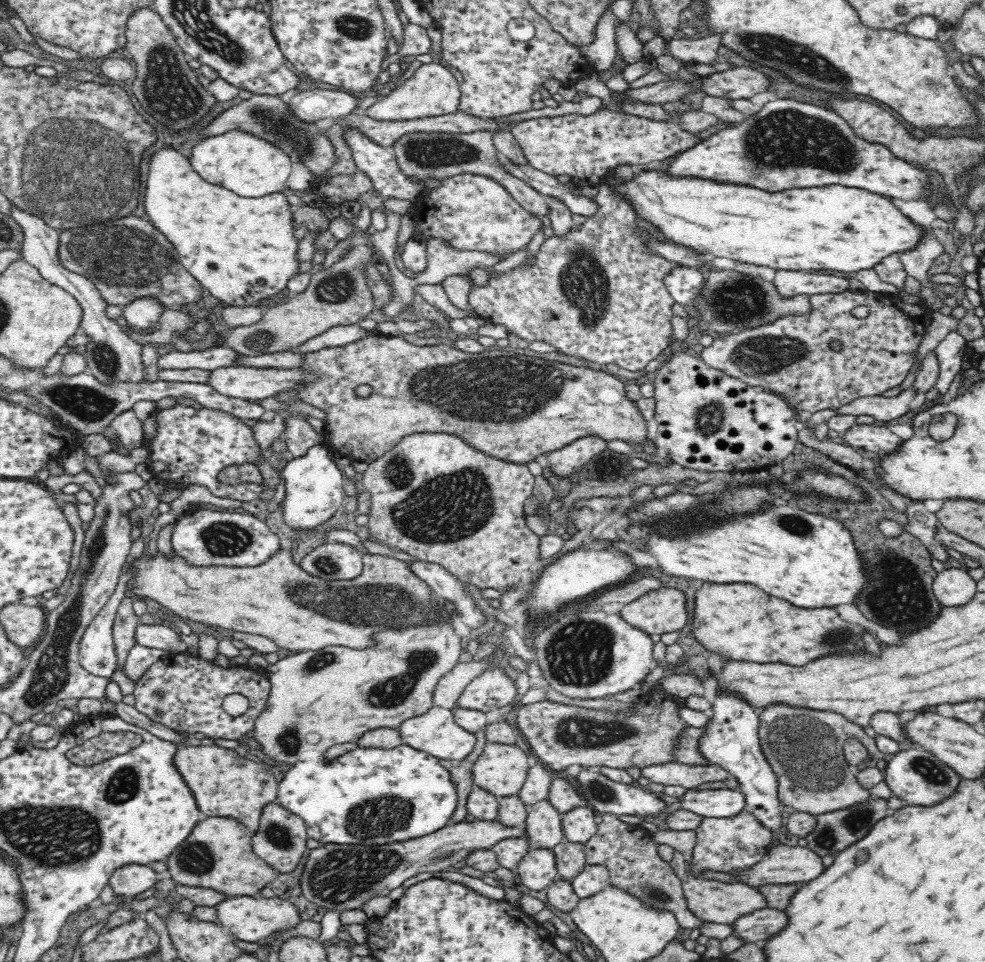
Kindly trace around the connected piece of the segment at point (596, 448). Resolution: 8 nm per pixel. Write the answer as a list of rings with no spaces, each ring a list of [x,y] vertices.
[[[590,434],[574,440],[570,444],[549,453],[548,462],[552,472],[562,478],[570,477],[577,472],[590,458],[607,448],[608,440],[601,436]]]

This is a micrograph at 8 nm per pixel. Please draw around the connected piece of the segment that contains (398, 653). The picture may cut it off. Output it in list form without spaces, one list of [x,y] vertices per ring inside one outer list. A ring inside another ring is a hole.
[[[443,624],[440,626],[430,626],[430,628],[403,628],[385,629],[384,632],[378,633],[373,640],[378,640],[376,646],[372,648],[366,648],[366,650],[352,648],[322,648],[318,652],[299,652],[296,655],[288,655],[285,658],[280,659],[275,664],[267,666],[267,675],[271,682],[271,691],[266,703],[266,708],[260,713],[260,716],[256,719],[255,727],[253,728],[253,734],[256,741],[262,744],[262,750],[271,756],[276,761],[294,764],[306,754],[306,752],[325,753],[330,746],[336,744],[344,744],[344,742],[358,742],[360,737],[369,730],[375,728],[396,728],[408,719],[420,716],[425,712],[428,712],[433,707],[433,692],[438,684],[440,678],[442,678],[447,672],[450,672],[455,664],[458,662],[458,656],[460,656],[460,638],[455,634],[454,628],[451,624]]]

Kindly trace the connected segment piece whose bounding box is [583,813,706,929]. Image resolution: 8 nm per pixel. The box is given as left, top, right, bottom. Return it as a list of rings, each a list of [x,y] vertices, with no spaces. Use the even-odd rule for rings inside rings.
[[[604,813],[597,823],[597,830],[584,845],[587,864],[601,864],[610,873],[609,884],[621,888],[639,898],[650,908],[669,910],[675,914],[682,928],[701,928],[705,922],[689,908],[681,878],[672,865],[658,855],[658,843],[639,825],[626,824],[612,813]]]

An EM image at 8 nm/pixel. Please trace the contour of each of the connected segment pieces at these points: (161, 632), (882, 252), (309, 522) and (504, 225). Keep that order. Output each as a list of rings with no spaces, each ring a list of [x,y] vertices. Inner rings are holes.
[[[142,624],[136,628],[134,641],[140,646],[157,648],[172,652],[185,652],[186,644],[180,640],[179,635],[171,630],[168,624]]]
[[[642,171],[638,176],[634,177],[632,182],[622,184],[614,180],[611,174],[605,182],[613,184],[613,188],[621,194],[625,194],[631,204],[635,208],[638,216],[650,220],[656,228],[660,228],[660,232],[664,234],[664,238],[671,240],[676,244],[688,246],[692,250],[702,254],[701,252],[711,252],[714,256],[730,258],[732,260],[754,264],[758,266],[768,266],[776,270],[799,270],[811,272],[826,272],[839,270],[840,272],[856,273],[858,270],[866,270],[873,268],[874,264],[878,264],[882,258],[894,254],[894,252],[908,252],[914,250],[921,238],[926,234],[926,229],[919,223],[912,222],[908,216],[904,216],[889,197],[865,191],[861,188],[842,186],[841,184],[831,184],[830,186],[808,188],[804,190],[788,190],[788,192],[778,192],[778,194],[770,194],[770,192],[762,192],[758,188],[746,188],[746,186],[730,186],[730,184],[716,184],[716,182],[708,182],[708,180],[700,180],[700,178],[686,177],[668,177],[664,172]]]
[[[324,444],[310,446],[306,454],[302,456],[291,457],[287,465],[282,470],[284,480],[286,481],[286,502],[284,502],[284,521],[295,531],[304,533],[313,533],[322,524],[325,524],[340,508],[346,494],[345,484],[342,473],[334,459],[330,458],[329,449]]]
[[[461,173],[442,178],[441,185],[426,189],[413,201],[412,209],[420,214],[420,206],[424,206],[424,220],[414,222],[412,237],[416,239],[436,238],[442,239],[446,245],[460,251],[478,251],[498,255],[500,260],[508,258],[519,250],[527,250],[528,243],[537,232],[542,232],[538,216],[528,212],[521,204],[514,200],[514,197],[491,176],[483,174]]]

